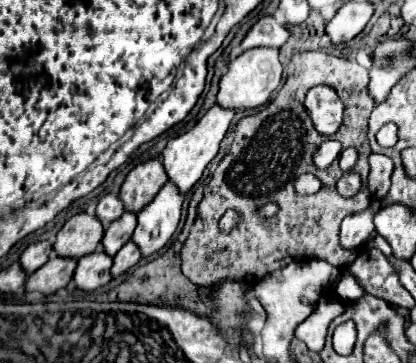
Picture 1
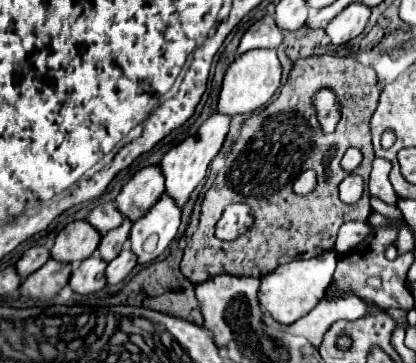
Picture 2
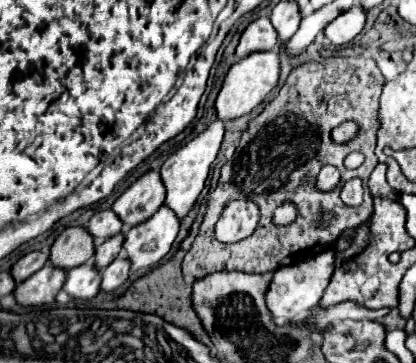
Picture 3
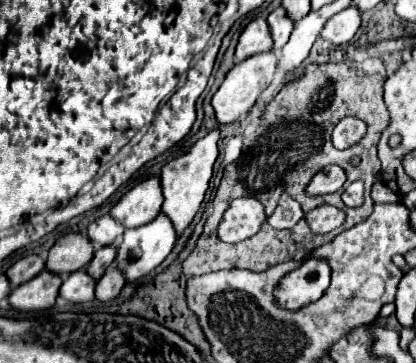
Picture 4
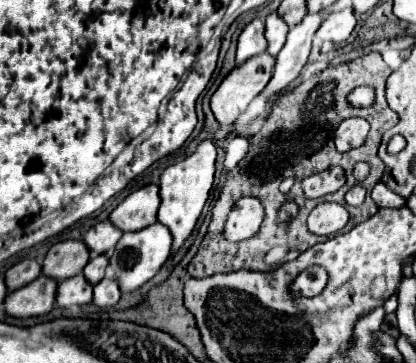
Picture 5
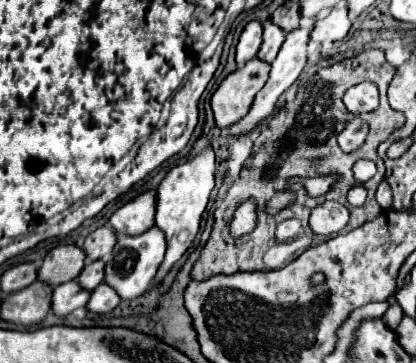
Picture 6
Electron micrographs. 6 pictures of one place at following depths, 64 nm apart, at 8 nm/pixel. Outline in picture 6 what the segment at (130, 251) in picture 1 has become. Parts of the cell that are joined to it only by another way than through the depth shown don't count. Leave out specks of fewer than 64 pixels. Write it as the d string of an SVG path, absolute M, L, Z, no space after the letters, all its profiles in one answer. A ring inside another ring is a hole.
M100 284L94 292L92 298L88 302L88 310L94 314L110 314L120 302L120 296L116 296L116 292L112 292L112 288L108 288L108 284Z

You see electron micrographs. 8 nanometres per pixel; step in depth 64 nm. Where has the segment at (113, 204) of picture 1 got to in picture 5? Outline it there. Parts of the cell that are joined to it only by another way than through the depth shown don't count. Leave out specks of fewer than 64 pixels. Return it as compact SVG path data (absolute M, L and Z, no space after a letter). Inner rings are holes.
M104 220L104 222L98 222L96 226L92 226L86 232L84 242L90 248L90 252L96 256L96 254L110 252L118 244L118 240L120 240L122 234L124 232L120 228L116 228L110 220Z

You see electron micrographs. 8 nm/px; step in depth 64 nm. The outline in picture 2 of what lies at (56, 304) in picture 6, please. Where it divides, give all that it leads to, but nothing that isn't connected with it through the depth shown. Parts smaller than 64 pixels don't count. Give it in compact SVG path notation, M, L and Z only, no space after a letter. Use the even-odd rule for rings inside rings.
M92 254L90 258L82 260L76 270L72 270L68 284L72 286L74 292L78 292L82 296L94 294L106 286L106 280L104 280L104 268L106 266L108 264L98 254Z

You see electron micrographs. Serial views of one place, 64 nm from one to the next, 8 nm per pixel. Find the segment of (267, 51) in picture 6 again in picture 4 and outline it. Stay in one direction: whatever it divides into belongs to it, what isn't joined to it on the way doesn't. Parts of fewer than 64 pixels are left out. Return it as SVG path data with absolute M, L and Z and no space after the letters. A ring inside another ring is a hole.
M278 6L276 10L270 12L268 24L270 24L270 30L272 30L272 38L274 38L272 52L280 52L284 48L284 44L288 42L288 36L292 34L292 28L294 28L296 22L288 16L288 12L284 12L282 6Z

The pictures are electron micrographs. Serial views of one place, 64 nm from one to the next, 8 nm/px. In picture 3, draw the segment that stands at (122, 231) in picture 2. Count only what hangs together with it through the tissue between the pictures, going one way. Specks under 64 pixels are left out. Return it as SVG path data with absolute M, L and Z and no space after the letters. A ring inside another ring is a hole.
M120 232L118 236L112 236L112 238L108 238L108 240L104 240L104 244L100 244L98 248L96 248L96 268L98 270L102 270L102 268L106 268L114 258L118 258L120 256L120 252L122 252L122 244L124 244L124 232Z

